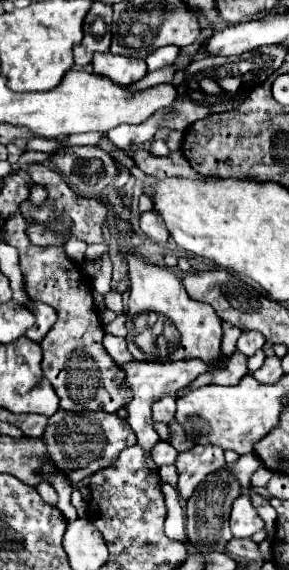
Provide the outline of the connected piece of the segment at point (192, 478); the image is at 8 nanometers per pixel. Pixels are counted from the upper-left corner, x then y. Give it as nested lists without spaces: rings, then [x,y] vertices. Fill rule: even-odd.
[[[197,445],[191,451],[179,453],[177,459],[177,471],[179,471],[179,495],[187,501],[195,487],[209,475],[219,471],[219,467],[225,465],[223,449],[215,445]]]

